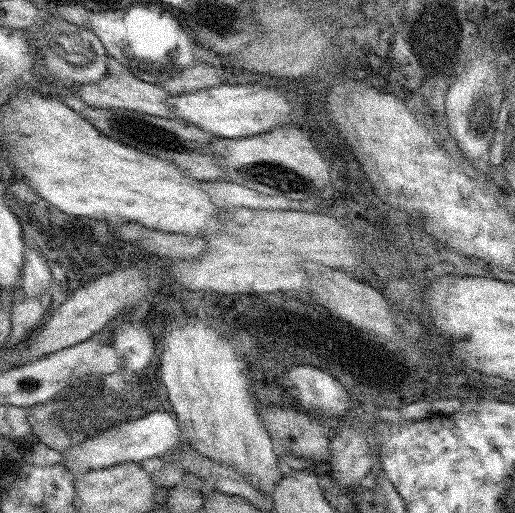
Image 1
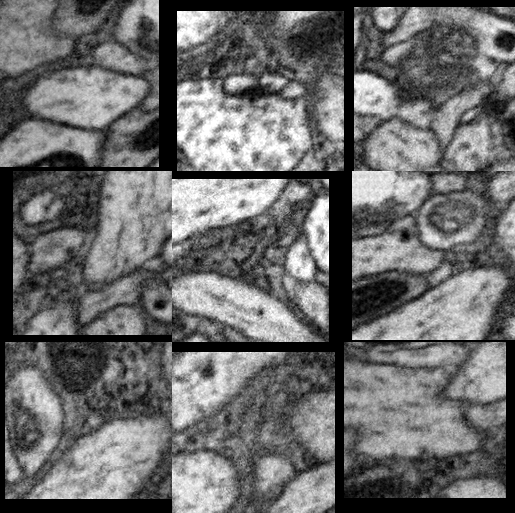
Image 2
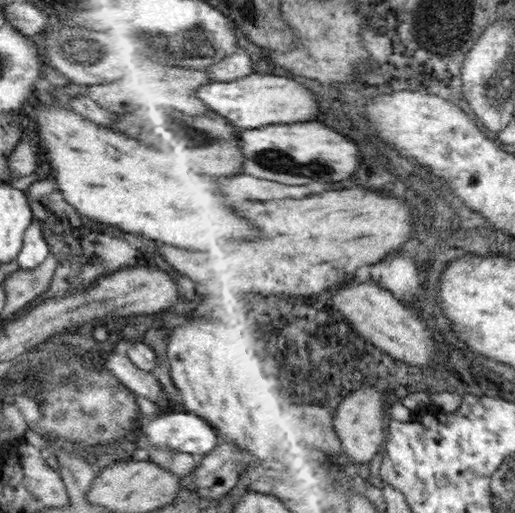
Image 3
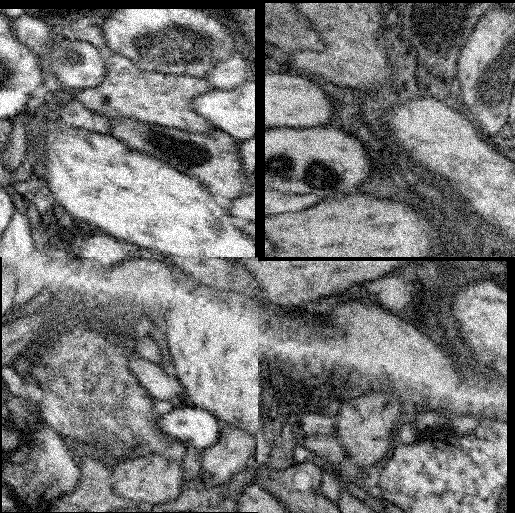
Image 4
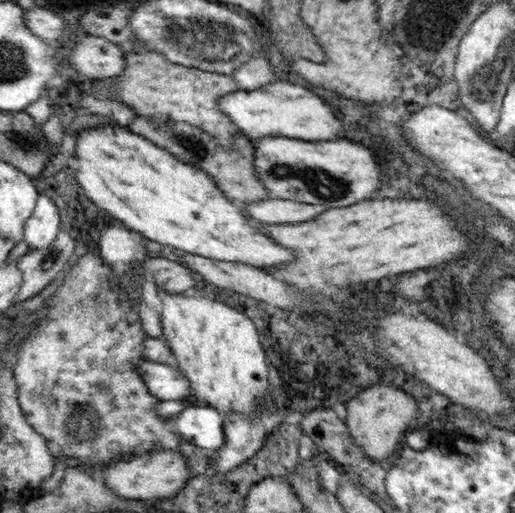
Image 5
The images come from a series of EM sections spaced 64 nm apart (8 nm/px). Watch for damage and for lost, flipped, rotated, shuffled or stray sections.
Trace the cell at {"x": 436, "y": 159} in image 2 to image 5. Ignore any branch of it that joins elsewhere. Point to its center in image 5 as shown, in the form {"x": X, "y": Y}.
{"x": 156, "y": 476}

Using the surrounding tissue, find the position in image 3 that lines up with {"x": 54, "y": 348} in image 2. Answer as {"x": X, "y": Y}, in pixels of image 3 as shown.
{"x": 470, "y": 21}

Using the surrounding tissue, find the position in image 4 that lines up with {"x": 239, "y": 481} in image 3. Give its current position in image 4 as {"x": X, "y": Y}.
{"x": 232, "y": 474}

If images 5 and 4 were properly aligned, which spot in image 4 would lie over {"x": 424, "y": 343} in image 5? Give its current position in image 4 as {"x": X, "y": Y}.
{"x": 404, "y": 348}

